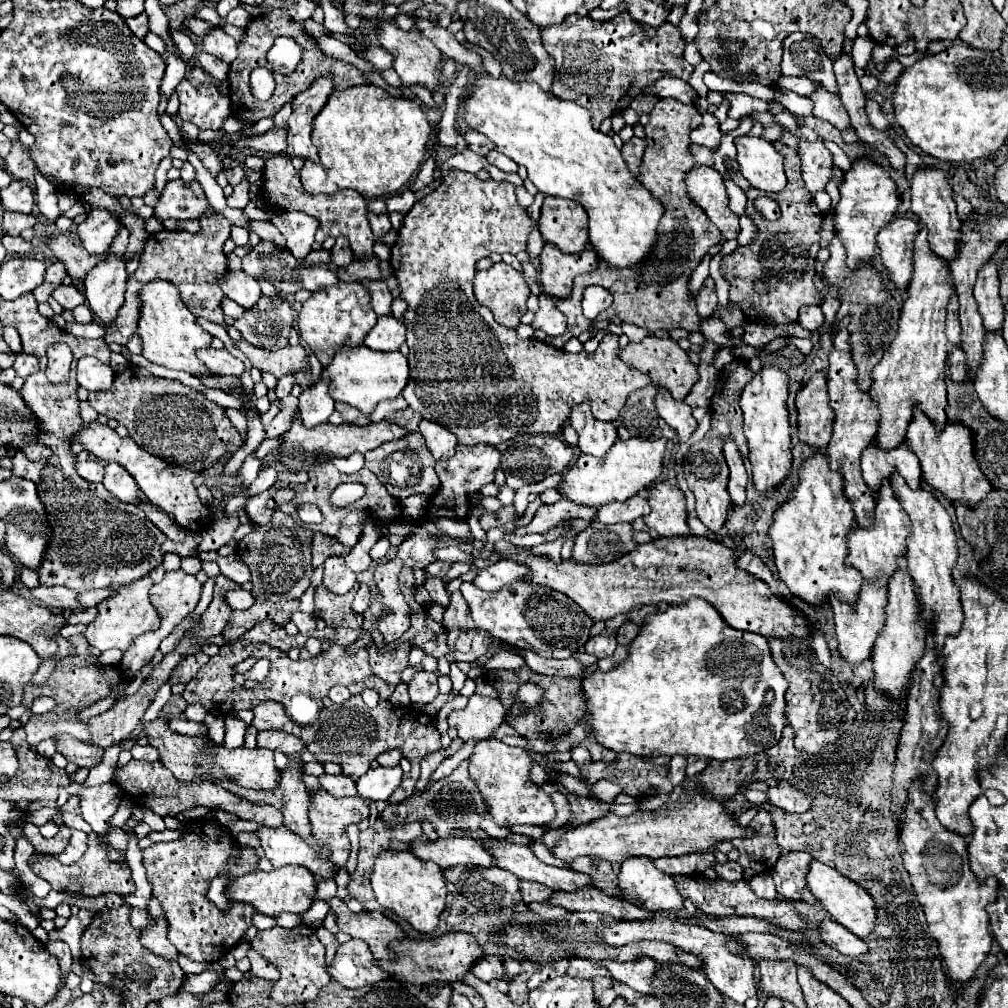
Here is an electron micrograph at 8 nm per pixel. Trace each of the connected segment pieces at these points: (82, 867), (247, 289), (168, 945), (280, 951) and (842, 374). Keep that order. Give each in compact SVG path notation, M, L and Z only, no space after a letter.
M95 833L89 835L89 843L87 843L87 851L85 855L73 863L73 865L31 865L31 869L43 877L45 881L51 883L53 891L65 891L65 893L75 893L75 889L79 889L75 895L101 895L101 893L133 893L135 891L135 883L131 879L131 869L127 863L113 863L107 859L107 851L99 845L99 839Z
M225 269L223 277L219 279L219 285L229 299L233 299L235 303L239 303L245 309L251 309L261 297L259 283L243 271Z
M151 899L147 905L147 913L153 919L153 925L141 931L141 945L149 949L151 953L157 953L159 957L165 957L169 961L175 961L179 957L177 949L173 949L173 943L167 939L167 917L161 911L161 905L157 899Z
M297 925L293 929L283 929L283 927L273 927L267 931L259 931L257 937L251 941L251 947L263 955L267 961L271 961L281 977L273 987L271 997L277 1003L297 1003L297 1001L313 1001L313 997L319 995L321 987L329 985L331 977L327 973L327 963L325 963L325 947L317 939L315 929L307 925Z
M845 317L837 323L837 335L833 337L833 349L831 349L831 355L829 355L827 391L829 391L829 401L831 401L835 419L833 419L833 435L831 435L831 441L829 441L825 453L829 457L831 471L839 471L843 475L843 485L845 485L843 495L853 505L855 521L861 527L869 527L873 523L875 501L873 501L873 495L871 495L871 491L867 489L867 485L861 477L859 463L861 463L863 449L875 439L879 413L877 413L877 405L871 401L869 393L863 393L855 383L857 369L855 369L855 363L851 359L851 347L847 343L847 339L849 339L847 325L849 325L849 317Z

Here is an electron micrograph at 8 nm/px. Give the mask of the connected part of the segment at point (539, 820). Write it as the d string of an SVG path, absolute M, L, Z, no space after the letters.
M497 739L479 741L469 757L469 777L475 781L481 791L491 819L499 827L515 827L515 825L547 825L555 819L555 809L551 795L541 791L529 779L533 761L529 753L521 747L509 747Z

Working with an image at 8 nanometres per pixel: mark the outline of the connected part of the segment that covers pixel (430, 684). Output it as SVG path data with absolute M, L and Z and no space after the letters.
M419 671L413 675L413 681L409 683L409 697L413 703L427 705L437 695L439 695L439 689L437 689L437 675L435 673Z

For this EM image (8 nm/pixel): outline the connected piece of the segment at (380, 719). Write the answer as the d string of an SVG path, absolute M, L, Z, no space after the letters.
M353 695L351 699L347 699L343 705L333 705L329 709L323 709L319 719L311 725L297 725L293 723L285 711L283 705L277 701L263 701L261 705L257 705L253 709L253 721L251 727L255 727L257 731L265 731L265 729L273 729L273 731L285 731L289 735L301 737L305 741L305 747L315 753L319 757L321 763L333 761L339 763L343 767L345 775L357 775L357 773L365 773L367 767L375 761L375 757L387 749L393 747L401 747L405 751L405 757L411 761L411 771L403 777L403 783L399 785L399 789L391 795L391 803L401 803L405 801L405 797L413 795L417 777L419 777L419 763L425 755L435 753L441 749L441 735L435 727L435 721L411 707L397 707L389 701L379 701L377 707L367 707L361 699L361 695Z

